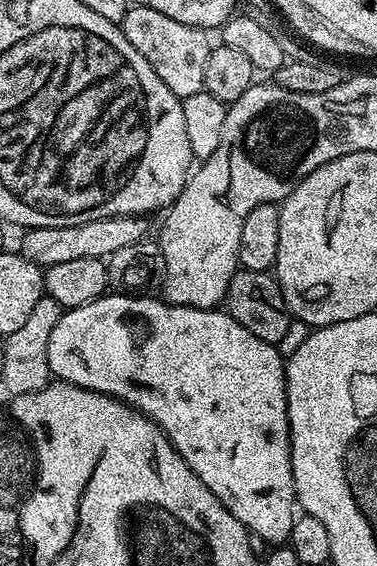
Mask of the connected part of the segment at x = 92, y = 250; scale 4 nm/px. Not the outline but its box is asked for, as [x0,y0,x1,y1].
[17,216,148,270]

